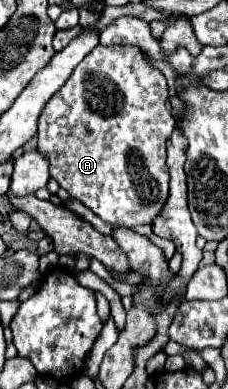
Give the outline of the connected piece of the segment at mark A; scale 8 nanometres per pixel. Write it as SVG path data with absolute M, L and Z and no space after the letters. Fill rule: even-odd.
M98 45L98 49L92 49L92 53L88 53L88 57L84 57L84 61L72 71L66 85L60 87L58 93L54 93L54 97L48 101L48 105L40 113L38 151L40 151L40 155L44 155L48 159L50 175L58 181L58 185L62 189L66 189L70 193L70 197L82 201L86 207L90 207L106 223L124 225L124 227L150 225L162 213L162 209L168 201L168 191L170 191L170 187L168 187L170 173L168 173L168 165L166 165L166 141L170 139L170 135L174 131L174 117L166 109L166 99L168 99L168 81L166 81L164 73L160 69L152 67L146 61L146 57L140 49L136 49L132 45L120 45L120 47L102 47L102 45Z

